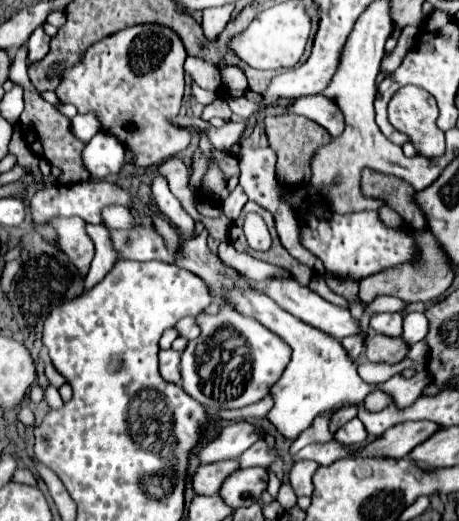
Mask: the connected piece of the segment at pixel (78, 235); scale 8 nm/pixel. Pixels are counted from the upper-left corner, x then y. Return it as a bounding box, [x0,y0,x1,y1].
[50,218,94,274]

